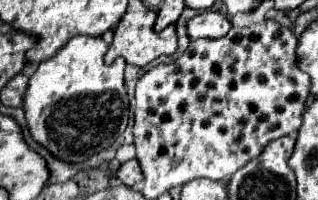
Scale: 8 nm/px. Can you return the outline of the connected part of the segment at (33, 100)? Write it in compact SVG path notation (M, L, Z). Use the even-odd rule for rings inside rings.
M74 37L52 59L40 63L28 81L24 97L24 115L28 131L36 143L46 147L54 157L66 163L84 163L92 155L108 149L126 129L128 123L128 93L124 85L124 59L116 59L112 65L104 63L108 45L102 37Z

